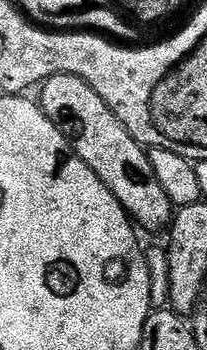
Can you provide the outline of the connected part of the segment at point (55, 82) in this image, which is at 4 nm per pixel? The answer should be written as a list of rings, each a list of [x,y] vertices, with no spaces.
[[[57,75],[41,84],[43,113],[69,139],[77,155],[96,173],[96,177],[120,201],[127,215],[143,232],[169,228],[176,210],[168,193],[156,181],[147,148],[143,147],[124,129],[124,125],[108,109],[104,97],[78,75]]]

